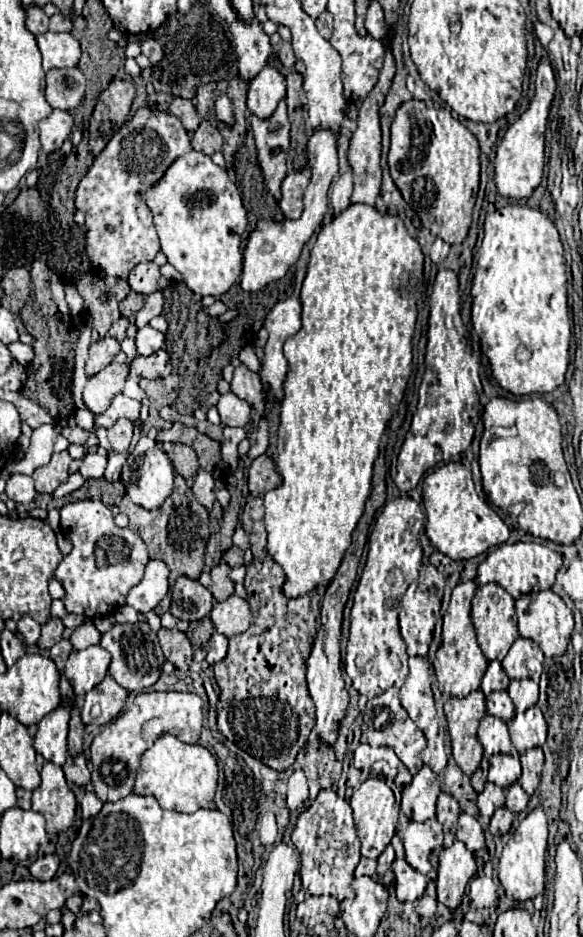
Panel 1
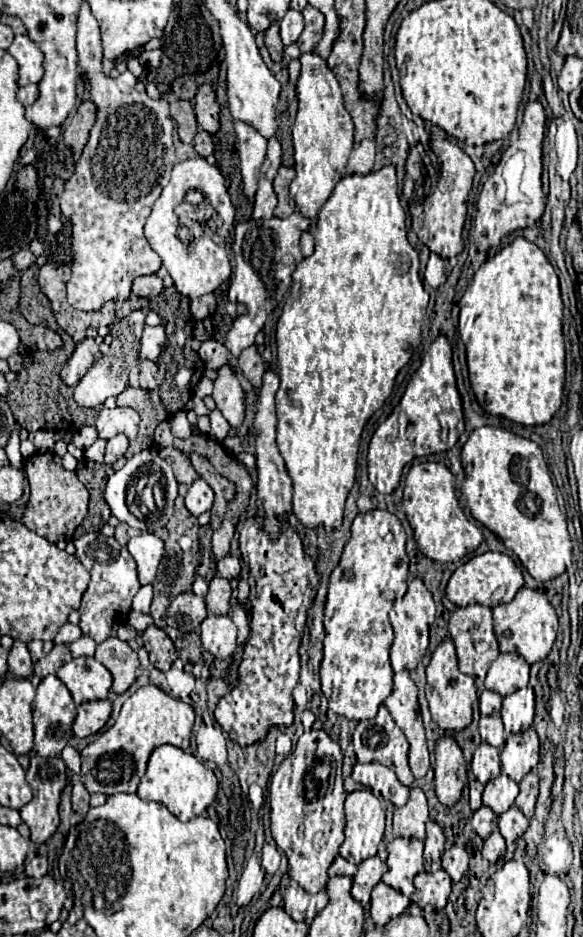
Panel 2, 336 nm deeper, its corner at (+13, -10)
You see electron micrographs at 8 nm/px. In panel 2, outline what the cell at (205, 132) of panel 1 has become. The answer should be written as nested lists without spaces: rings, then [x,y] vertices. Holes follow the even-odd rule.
[[[199,128],[197,136],[195,136],[193,146],[195,146],[195,152],[197,152],[199,156],[207,158],[209,154],[213,154],[213,140],[211,140],[211,134],[209,134],[209,132],[205,132],[203,128]]]

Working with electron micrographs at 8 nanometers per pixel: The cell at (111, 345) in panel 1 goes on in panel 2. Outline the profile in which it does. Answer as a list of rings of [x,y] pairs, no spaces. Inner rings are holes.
[[[85,338],[83,342],[77,344],[75,352],[65,362],[65,366],[61,370],[61,380],[69,386],[75,386],[87,374],[87,370],[93,366],[93,362],[99,358],[101,358],[101,352],[99,352],[97,342],[93,338]]]

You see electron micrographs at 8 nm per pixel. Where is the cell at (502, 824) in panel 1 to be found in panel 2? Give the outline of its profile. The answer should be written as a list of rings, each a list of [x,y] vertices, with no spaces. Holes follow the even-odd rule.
[[[495,830],[495,832],[483,842],[481,854],[483,854],[483,858],[489,860],[491,864],[503,858],[503,854],[505,854],[505,840],[503,840],[503,836],[501,836],[499,830]]]

